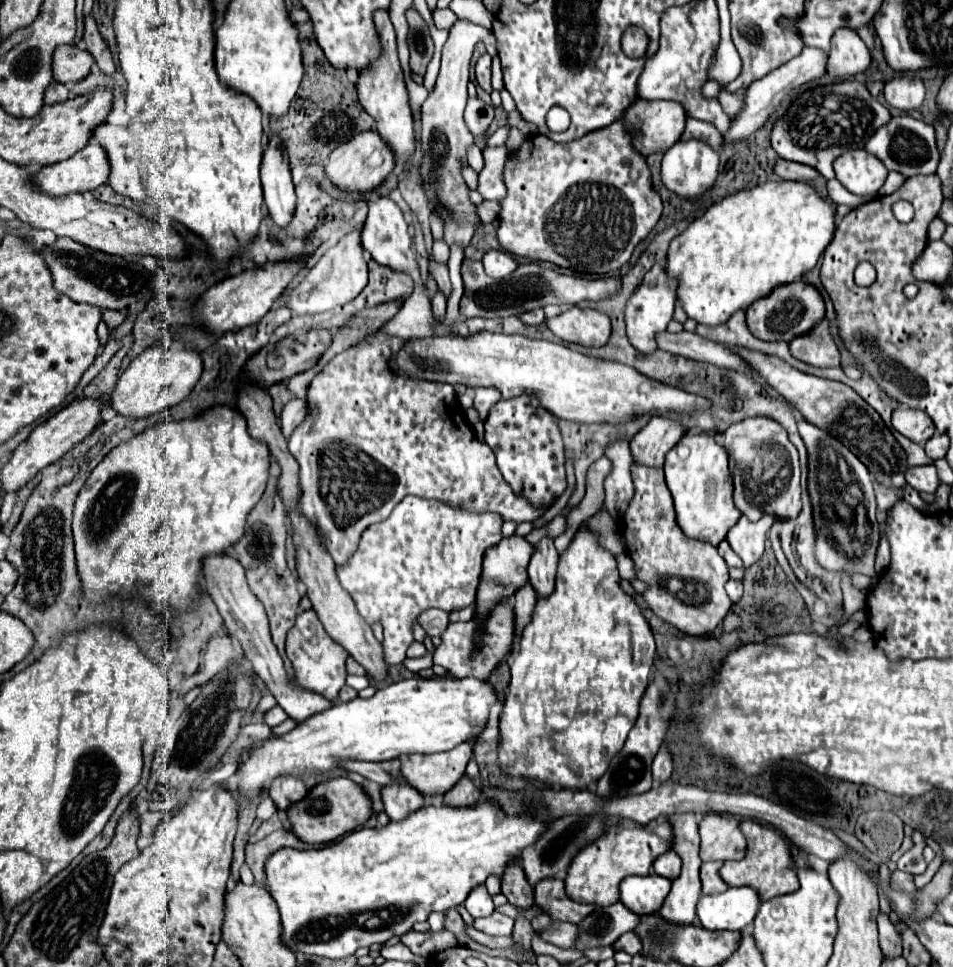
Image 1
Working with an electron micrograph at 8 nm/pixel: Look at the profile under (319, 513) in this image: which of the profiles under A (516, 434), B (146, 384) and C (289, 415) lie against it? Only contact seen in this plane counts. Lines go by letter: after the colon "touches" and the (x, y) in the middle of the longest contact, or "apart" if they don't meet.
A: touches (507, 483)
B: apart
C: touches (303, 421)

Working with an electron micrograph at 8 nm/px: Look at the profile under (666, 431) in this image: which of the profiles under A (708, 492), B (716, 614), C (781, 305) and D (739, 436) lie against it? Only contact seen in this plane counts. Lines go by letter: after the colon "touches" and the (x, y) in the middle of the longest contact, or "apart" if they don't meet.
A: touches (671, 449)
B: touches (647, 465)
C: apart
D: apart

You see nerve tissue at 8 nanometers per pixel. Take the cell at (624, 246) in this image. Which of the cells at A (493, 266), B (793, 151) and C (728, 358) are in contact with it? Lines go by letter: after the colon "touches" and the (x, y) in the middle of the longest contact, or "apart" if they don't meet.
A: touches (509, 252)
B: apart
C: apart

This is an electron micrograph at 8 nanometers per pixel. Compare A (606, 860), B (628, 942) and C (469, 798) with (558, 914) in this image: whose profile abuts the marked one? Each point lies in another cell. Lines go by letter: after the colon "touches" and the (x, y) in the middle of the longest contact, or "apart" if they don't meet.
A: touches (571, 898)
B: apart
C: apart

